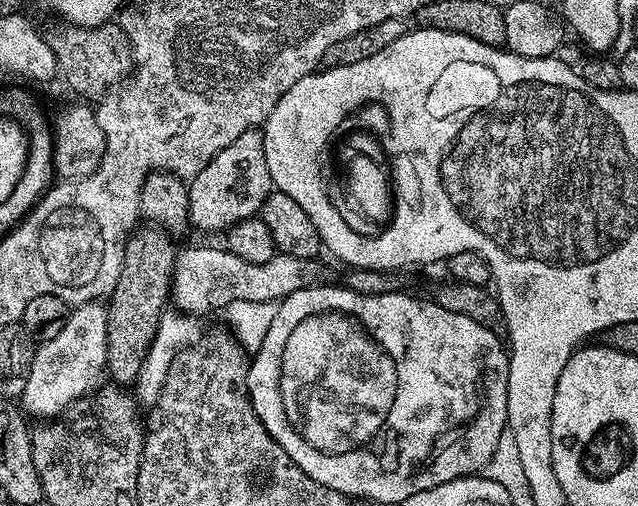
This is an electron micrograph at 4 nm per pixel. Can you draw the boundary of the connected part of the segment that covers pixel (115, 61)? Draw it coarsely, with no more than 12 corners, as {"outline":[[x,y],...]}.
{"outline":[[116,21],[43,36],[74,94],[99,100],[134,66]]}

